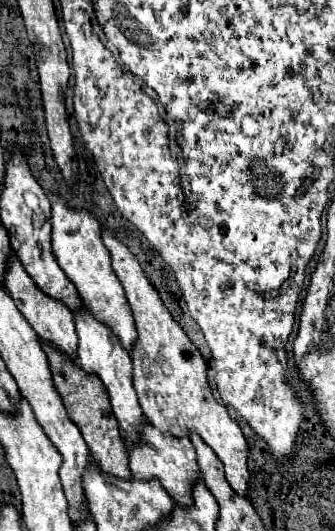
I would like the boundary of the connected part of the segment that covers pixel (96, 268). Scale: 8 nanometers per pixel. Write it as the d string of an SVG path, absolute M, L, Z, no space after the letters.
M52 192L50 202L52 202L52 246L54 246L54 256L60 268L64 270L68 280L76 286L90 314L94 314L98 322L106 324L114 332L114 336L120 340L122 348L130 352L138 338L138 332L134 326L128 300L124 296L124 288L110 266L110 254L102 242L100 224L86 210L68 208L66 202L54 192Z

